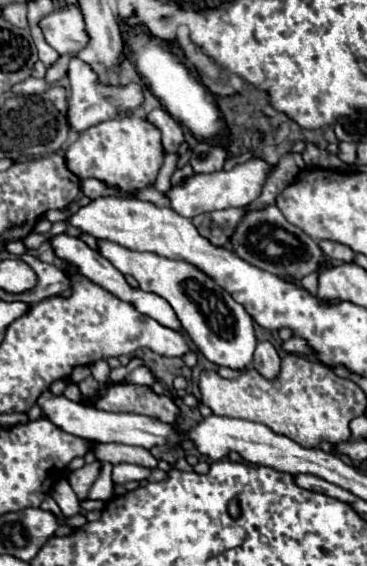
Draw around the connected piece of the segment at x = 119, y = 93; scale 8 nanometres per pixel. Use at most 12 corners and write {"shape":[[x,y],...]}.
{"shape":[[70,60],[70,132],[136,112],[138,84],[102,86],[94,70]]}

